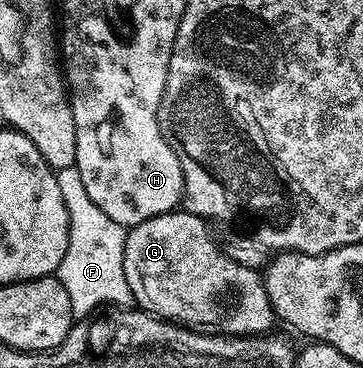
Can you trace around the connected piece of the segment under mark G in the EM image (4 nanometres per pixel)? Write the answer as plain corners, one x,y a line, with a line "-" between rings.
172,210
126,231
123,274
127,274
133,304
142,312
182,326
200,326
231,336
268,333
275,317
262,273
227,258
208,226
200,216

